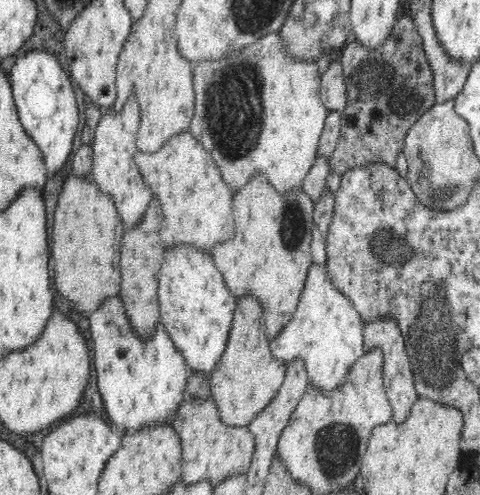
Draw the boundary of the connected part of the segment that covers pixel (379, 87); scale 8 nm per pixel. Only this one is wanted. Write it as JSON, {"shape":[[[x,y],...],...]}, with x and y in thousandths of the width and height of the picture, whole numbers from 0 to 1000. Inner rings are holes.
{"shape":[[[854,32],[825,40],[808,81],[779,101],[765,101],[740,77],[727,81],[710,101],[708,127],[715,137],[717,170],[725,194],[721,194],[721,218],[710,228],[708,283],[700,291],[700,303],[692,307],[685,343],[713,358],[717,347],[733,343],[733,339],[783,331],[783,327],[802,327],[808,335],[823,339],[825,319],[829,319],[833,307],[840,307],[850,263],[867,253],[867,246],[896,214],[904,214],[908,208],[900,139],[896,139],[896,127],[888,121],[883,95],[879,95],[879,75],[871,67],[867,46]],[[842,53],[850,53],[850,61],[854,61],[854,81],[829,81],[825,77],[825,69]]]}

